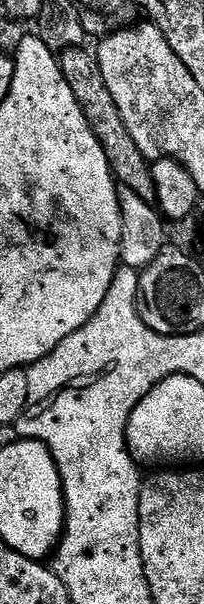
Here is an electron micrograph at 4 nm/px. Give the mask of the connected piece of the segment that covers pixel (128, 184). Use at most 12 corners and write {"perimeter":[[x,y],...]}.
{"perimeter":[[93,50],[58,55],[60,73],[114,178],[156,204],[151,160],[136,149]]}

